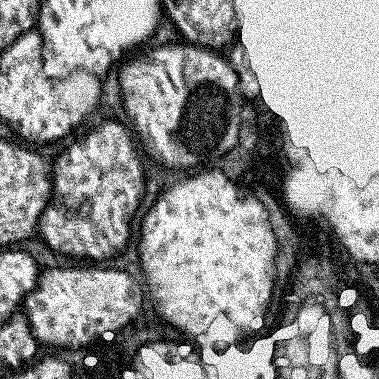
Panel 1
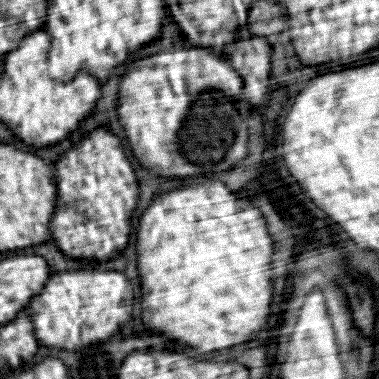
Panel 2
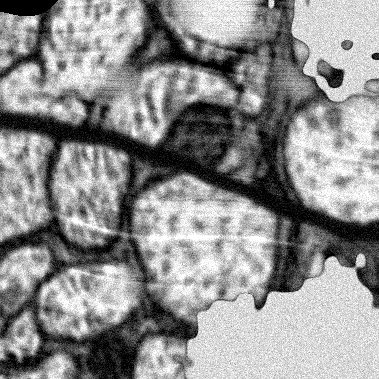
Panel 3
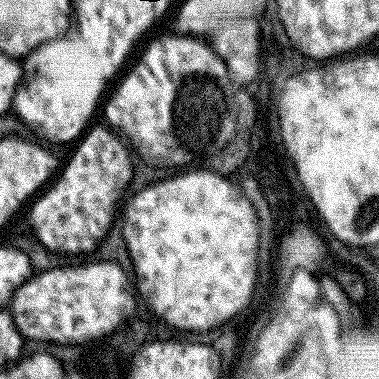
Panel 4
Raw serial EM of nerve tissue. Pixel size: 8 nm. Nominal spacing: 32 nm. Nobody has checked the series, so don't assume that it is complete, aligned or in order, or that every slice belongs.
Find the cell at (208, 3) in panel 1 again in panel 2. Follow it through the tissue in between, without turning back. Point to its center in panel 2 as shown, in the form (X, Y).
(210, 2)

